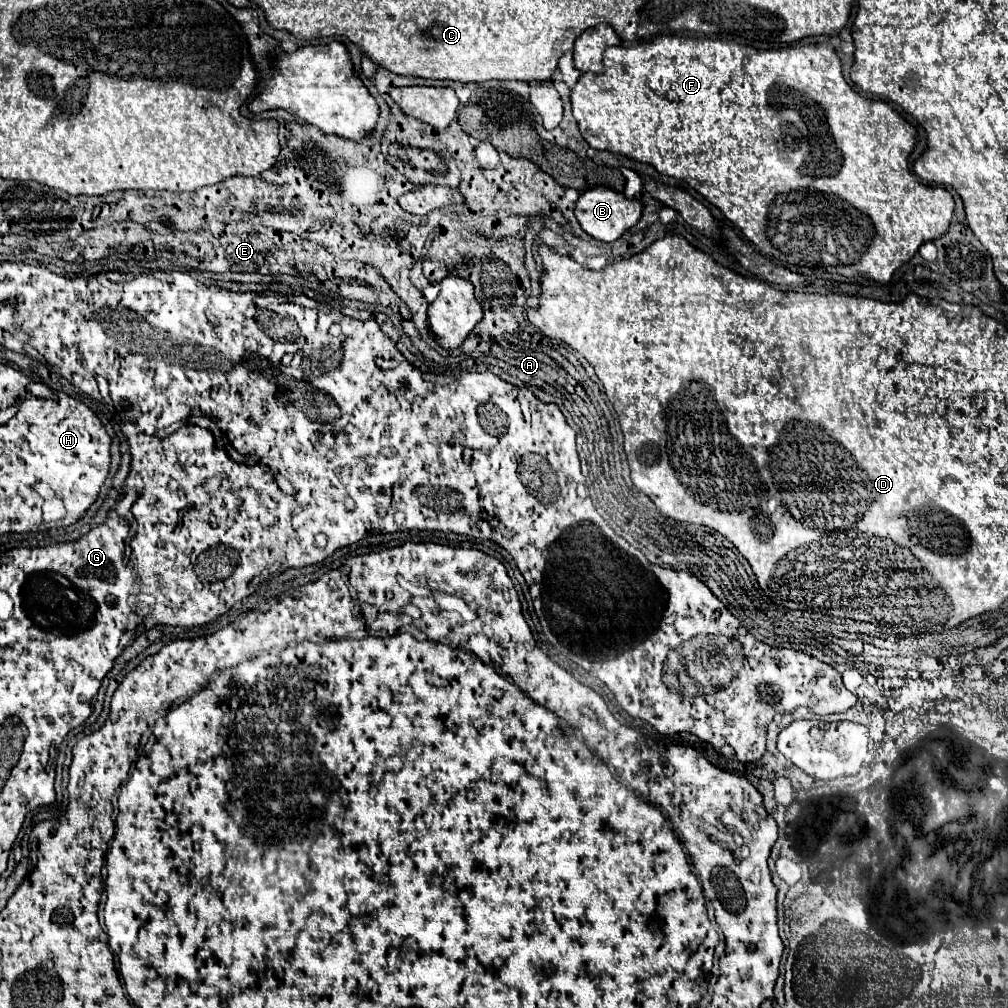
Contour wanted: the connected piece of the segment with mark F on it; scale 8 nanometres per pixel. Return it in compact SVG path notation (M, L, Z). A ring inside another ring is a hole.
M659 36L639 46L611 46L603 54L603 74L581 74L571 92L573 116L579 124L581 136L595 150L609 150L631 160L651 164L657 172L673 176L695 188L709 204L717 206L725 218L741 228L741 232L767 256L807 268L821 268L831 274L857 276L865 274L877 282L889 282L893 272L907 262L923 242L935 240L949 228L953 216L953 198L945 188L925 186L909 170L909 154L915 146L915 128L901 118L887 102L865 98L857 94L841 74L841 62L829 44L803 44L781 50L755 50L751 46L685 36Z

